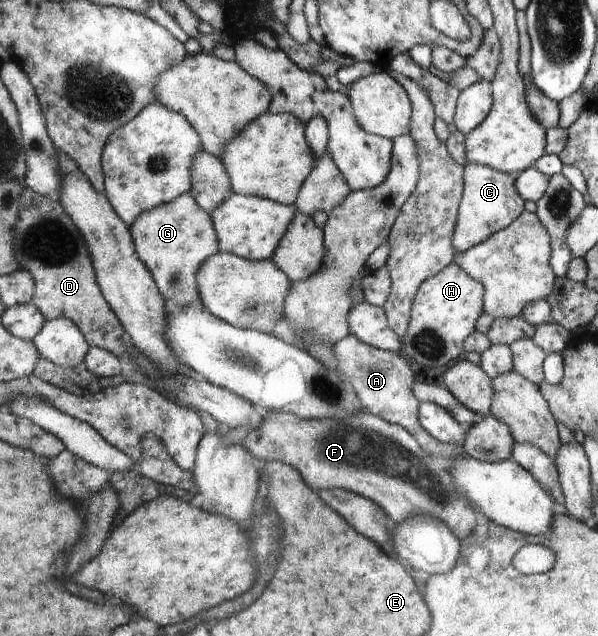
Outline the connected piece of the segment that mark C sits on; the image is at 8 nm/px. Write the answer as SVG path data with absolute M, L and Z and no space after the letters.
M476 163L464 166L464 193L458 205L458 221L452 233L454 251L464 252L491 238L497 231L506 229L525 210L523 196L515 186L515 176L494 171L494 168Z

